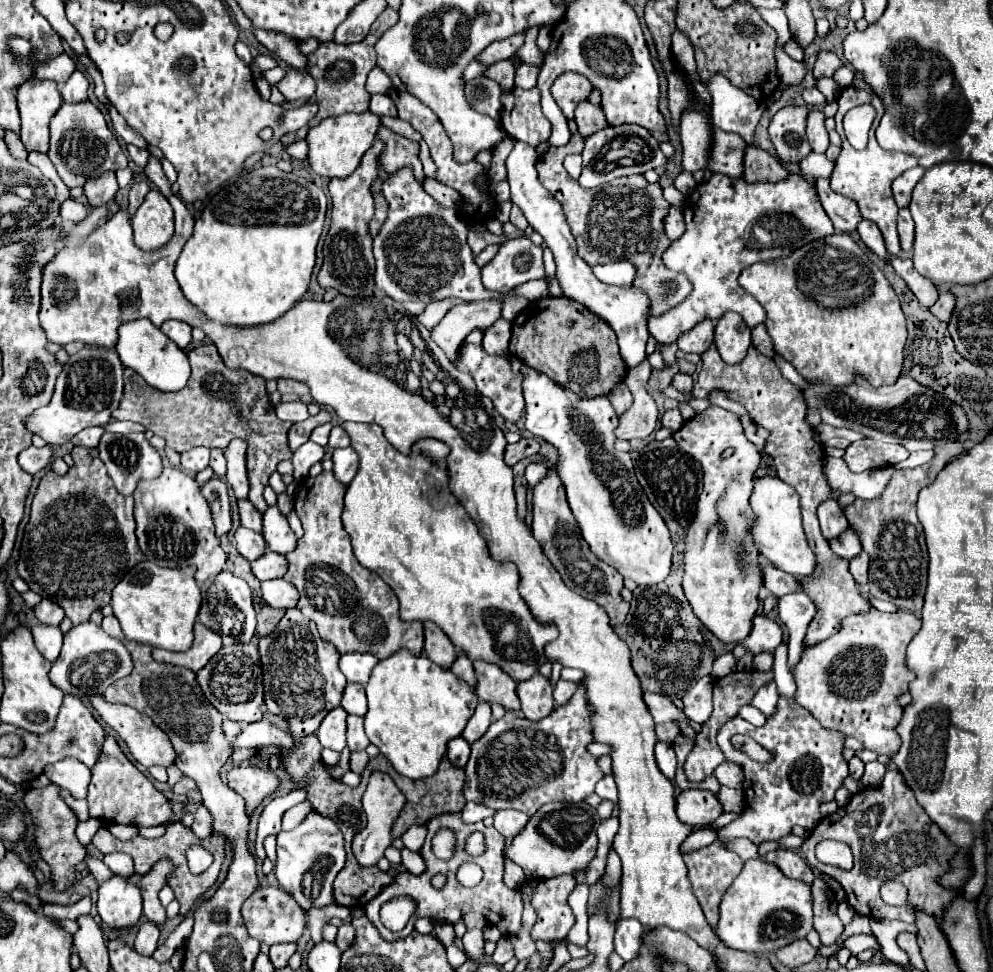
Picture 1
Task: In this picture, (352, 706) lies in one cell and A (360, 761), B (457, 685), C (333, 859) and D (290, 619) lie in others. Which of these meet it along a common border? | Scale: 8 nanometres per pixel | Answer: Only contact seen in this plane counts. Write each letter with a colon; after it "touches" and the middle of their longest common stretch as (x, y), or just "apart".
A: apart
B: touches (366, 699)
C: apart
D: touches (342, 694)

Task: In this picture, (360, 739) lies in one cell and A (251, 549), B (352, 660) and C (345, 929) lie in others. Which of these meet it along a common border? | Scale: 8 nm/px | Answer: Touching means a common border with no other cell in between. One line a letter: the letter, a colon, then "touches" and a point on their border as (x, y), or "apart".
A: apart
B: apart
C: apart

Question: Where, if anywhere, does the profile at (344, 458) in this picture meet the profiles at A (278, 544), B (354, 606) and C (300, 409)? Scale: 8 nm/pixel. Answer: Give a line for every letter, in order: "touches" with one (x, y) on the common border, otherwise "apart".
A: apart
B: touches (337, 479)
C: apart

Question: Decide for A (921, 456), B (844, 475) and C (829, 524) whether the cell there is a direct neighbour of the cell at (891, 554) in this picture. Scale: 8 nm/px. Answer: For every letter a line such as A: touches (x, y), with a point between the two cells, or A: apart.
A: touches (918, 465)
B: touches (882, 492)
C: touches (846, 518)

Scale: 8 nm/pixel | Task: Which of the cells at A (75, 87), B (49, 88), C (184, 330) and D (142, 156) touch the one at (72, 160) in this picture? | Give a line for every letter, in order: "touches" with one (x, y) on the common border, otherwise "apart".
A: touches (75, 102)
B: touches (49, 126)
C: apart
D: touches (127, 153)

